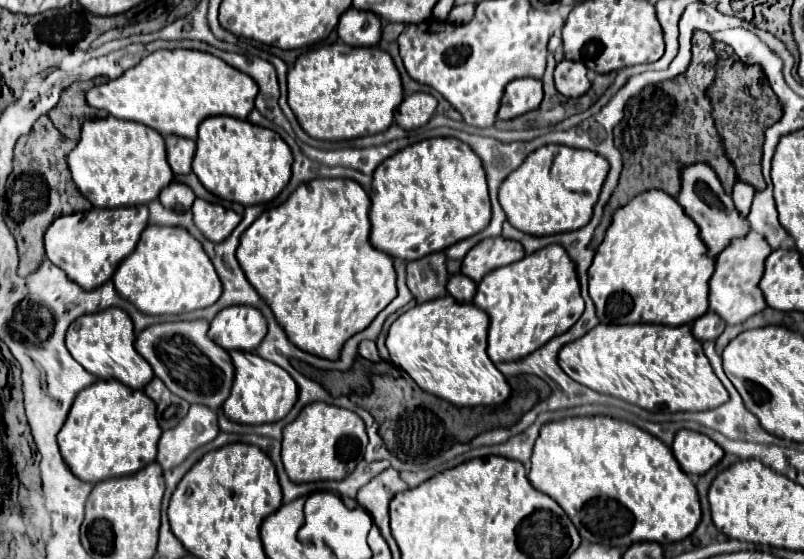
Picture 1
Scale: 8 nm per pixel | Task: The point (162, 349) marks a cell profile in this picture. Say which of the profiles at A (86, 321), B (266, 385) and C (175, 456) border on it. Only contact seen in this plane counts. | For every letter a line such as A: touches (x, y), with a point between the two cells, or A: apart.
A: touches (143, 357)
B: touches (233, 379)
C: touches (204, 405)

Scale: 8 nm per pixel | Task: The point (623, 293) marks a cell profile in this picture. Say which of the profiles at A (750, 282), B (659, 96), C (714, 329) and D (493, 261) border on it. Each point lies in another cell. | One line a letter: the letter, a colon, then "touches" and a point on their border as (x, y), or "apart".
A: touches (709, 282)
B: touches (644, 191)
C: touches (698, 317)
D: apart

